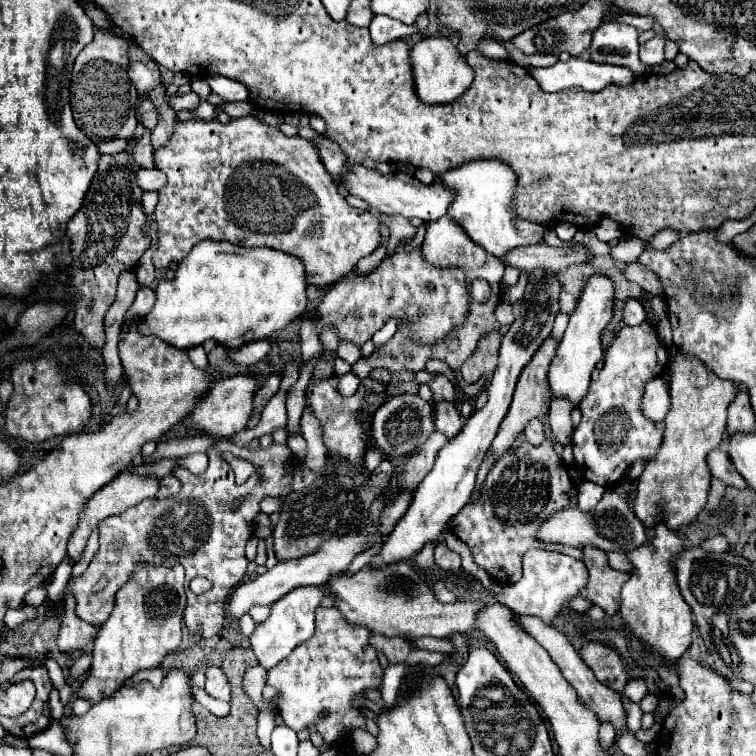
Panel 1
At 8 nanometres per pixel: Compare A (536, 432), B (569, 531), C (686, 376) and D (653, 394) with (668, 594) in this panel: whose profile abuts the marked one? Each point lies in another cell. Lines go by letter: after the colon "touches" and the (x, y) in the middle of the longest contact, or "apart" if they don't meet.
A: apart
B: touches (641, 544)
C: touches (665, 523)
D: apart

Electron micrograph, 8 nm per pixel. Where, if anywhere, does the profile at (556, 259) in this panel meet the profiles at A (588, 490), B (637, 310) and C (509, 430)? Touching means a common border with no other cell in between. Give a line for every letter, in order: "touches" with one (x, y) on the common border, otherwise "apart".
A: apart
B: apart
C: apart

